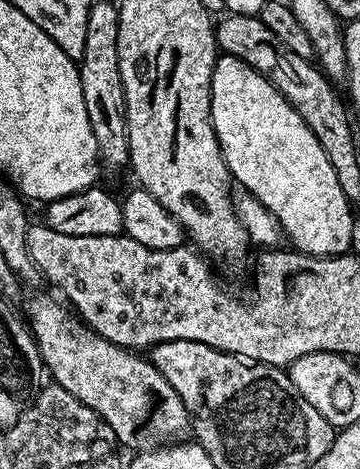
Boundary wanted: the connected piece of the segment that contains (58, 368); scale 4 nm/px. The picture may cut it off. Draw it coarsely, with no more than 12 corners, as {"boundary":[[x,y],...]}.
{"boundary":[[65,302],[26,315],[49,378],[130,453],[187,438],[190,411],[145,354]]}

